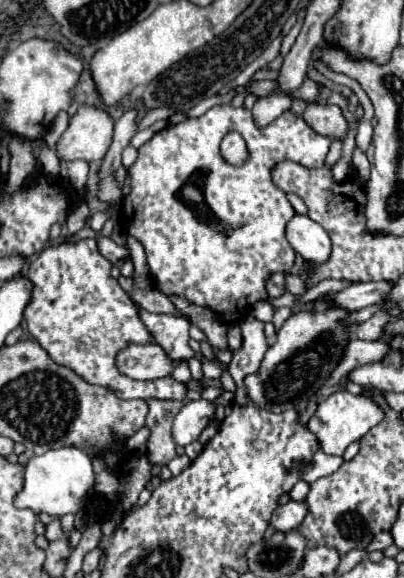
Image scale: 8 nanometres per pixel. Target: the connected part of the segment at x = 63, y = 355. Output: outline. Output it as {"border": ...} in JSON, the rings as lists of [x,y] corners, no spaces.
{"border":[[[85,238],[85,240],[73,242],[73,244],[49,246],[41,254],[37,254],[31,260],[31,268],[29,268],[29,280],[33,284],[33,292],[31,292],[29,304],[23,312],[31,336],[43,346],[43,350],[51,356],[51,360],[55,364],[71,368],[77,376],[81,376],[89,384],[113,390],[123,400],[135,400],[135,398],[137,400],[139,398],[141,400],[151,400],[151,398],[185,400],[187,384],[177,382],[173,376],[165,376],[165,378],[157,378],[157,380],[149,380],[149,382],[139,382],[139,380],[131,380],[131,378],[117,372],[117,368],[115,368],[117,352],[131,342],[147,344],[151,336],[149,336],[147,328],[143,326],[139,312],[133,306],[131,298],[125,294],[125,290],[119,286],[119,282],[109,276],[109,272],[111,272],[111,262],[97,252],[95,238]]]}

